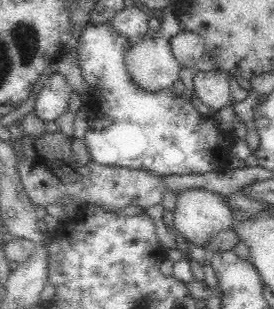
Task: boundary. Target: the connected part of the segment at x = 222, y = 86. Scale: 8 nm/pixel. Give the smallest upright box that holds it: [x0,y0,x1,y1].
[194,70,231,110]

